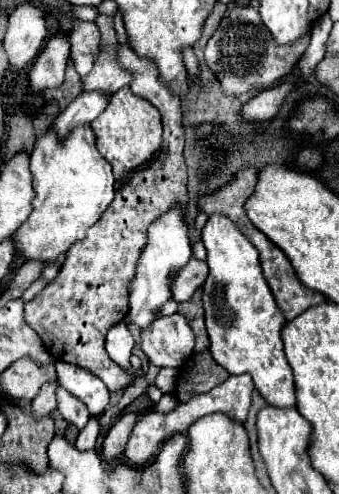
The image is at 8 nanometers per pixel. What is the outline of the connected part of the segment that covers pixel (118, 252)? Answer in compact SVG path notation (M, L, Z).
M127 44L115 46L117 64L133 74L129 84L135 96L149 100L163 116L163 144L159 154L153 156L147 166L135 170L115 190L115 198L109 210L101 216L97 226L89 228L83 240L77 240L63 262L61 274L47 284L31 302L25 304L25 320L39 334L43 346L53 358L81 366L87 372L103 380L111 392L125 390L135 382L135 376L117 366L105 352L105 334L111 326L125 320L127 306L127 282L135 272L139 252L147 242L149 224L161 216L173 204L189 202L187 196L187 166L183 160L185 128L181 118L181 102L171 96L167 86L159 80L153 62L137 58Z

